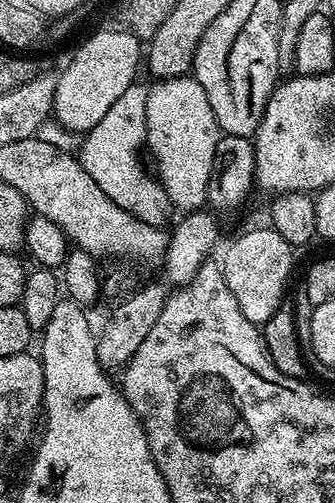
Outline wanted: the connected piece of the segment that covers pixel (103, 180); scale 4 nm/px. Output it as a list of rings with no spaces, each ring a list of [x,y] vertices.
[[[136,83],[125,87],[125,92],[119,96],[113,107],[109,107],[103,118],[82,138],[77,149],[79,162],[89,171],[93,183],[117,203],[125,211],[129,211],[137,219],[150,225],[166,226],[166,221],[173,214],[173,206],[169,195],[158,180],[155,180],[143,170],[139,162],[139,152],[144,152],[147,139],[147,124],[145,123],[145,103],[147,89]]]

